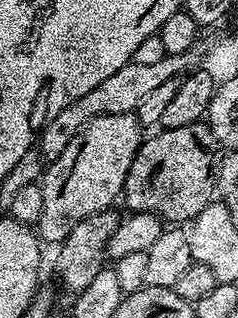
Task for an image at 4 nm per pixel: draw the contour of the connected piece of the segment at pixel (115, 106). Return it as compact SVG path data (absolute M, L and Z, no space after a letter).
M194 46L181 55L164 54L162 61L151 63L151 65L138 65L133 62L122 65L122 69L118 69L118 73L106 77L106 81L102 81L102 85L90 89L90 93L85 93L83 97L78 97L78 101L70 101L70 105L66 105L66 109L62 109L62 113L58 113L58 117L54 117L45 125L44 130L38 135L40 154L48 161L58 158L62 149L66 149L66 145L70 145L70 141L75 135L94 117L135 112L142 97L147 96L158 85L170 81L171 78L181 78L189 69L195 68L201 59L201 48Z

